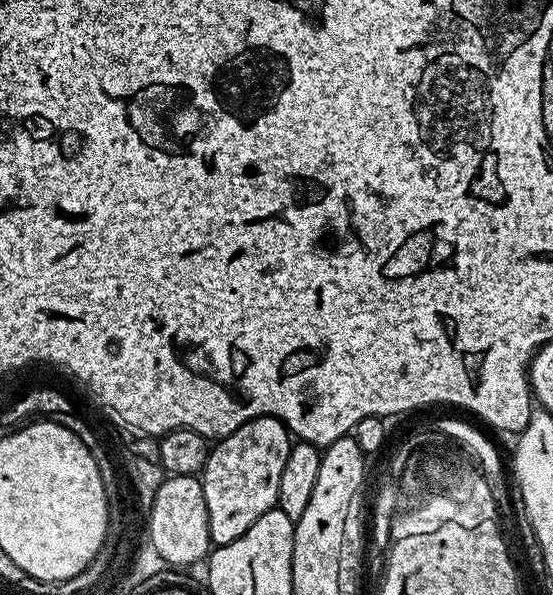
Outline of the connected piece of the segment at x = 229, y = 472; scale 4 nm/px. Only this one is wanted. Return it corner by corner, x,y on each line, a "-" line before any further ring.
255,416
230,436
220,437
210,447
205,470
199,479
203,486
203,498
207,502
210,538
214,545
235,542
263,514
275,507
279,494
279,478
283,478
283,465
291,447
291,433
280,420
273,416

